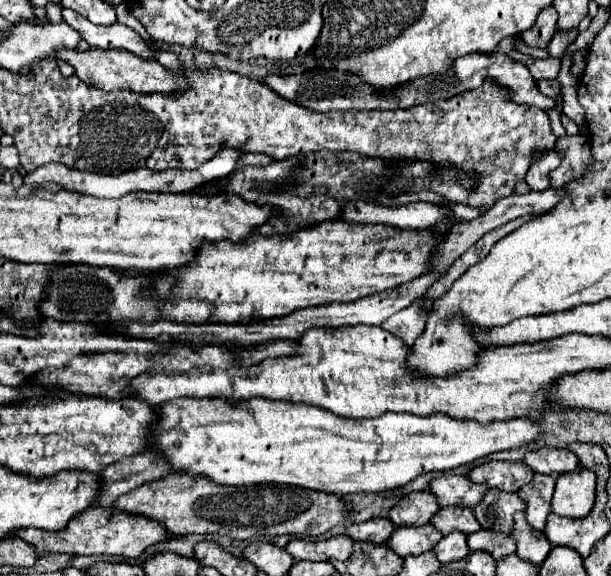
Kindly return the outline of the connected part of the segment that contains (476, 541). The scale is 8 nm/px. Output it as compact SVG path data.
M479 530L479 532L469 534L467 536L467 544L469 544L471 552L485 550L495 560L511 556L517 550L513 536L507 536L507 534L501 534L501 532L489 532L489 530Z

